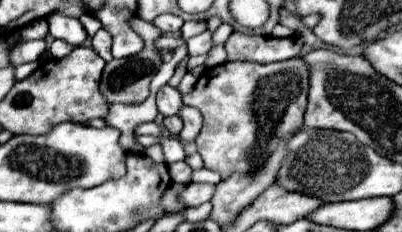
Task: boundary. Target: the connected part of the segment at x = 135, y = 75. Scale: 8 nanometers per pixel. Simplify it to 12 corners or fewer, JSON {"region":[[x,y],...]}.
{"region":[[132,18],[146,46],[106,64],[100,92],[110,104],[140,104],[162,66],[162,32]]}

